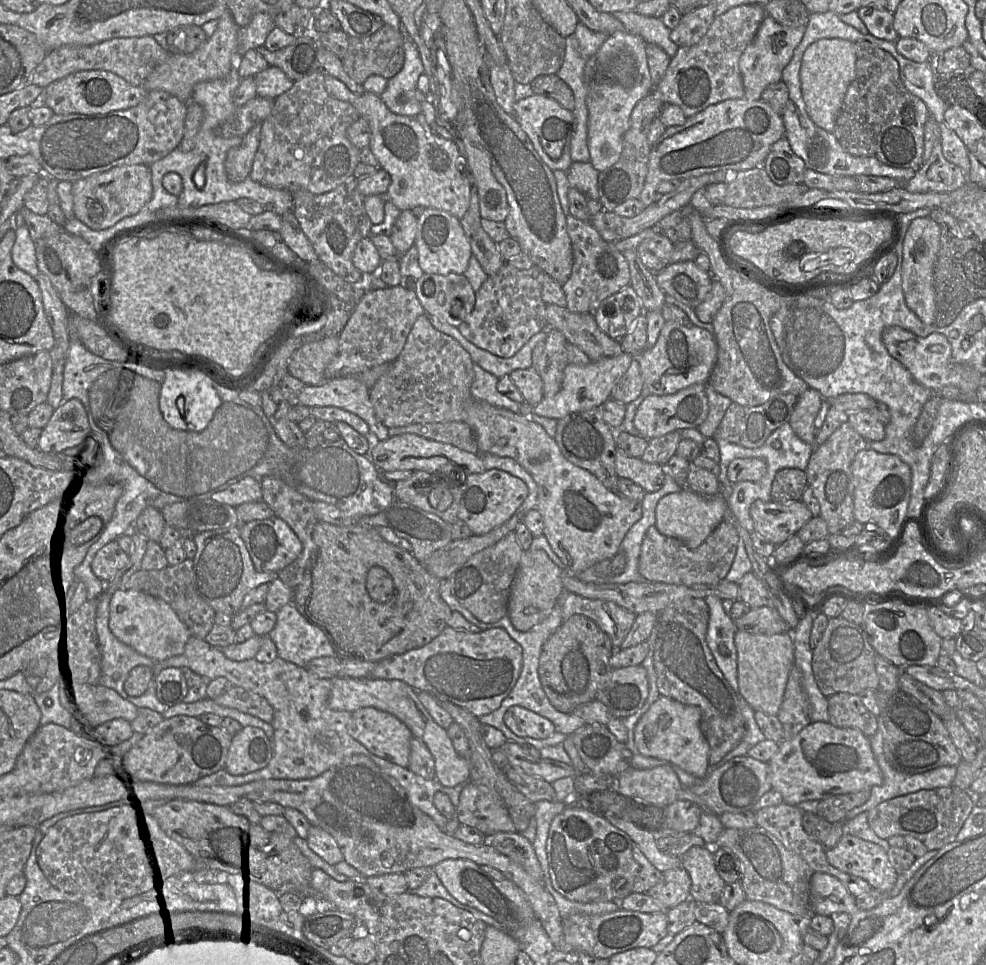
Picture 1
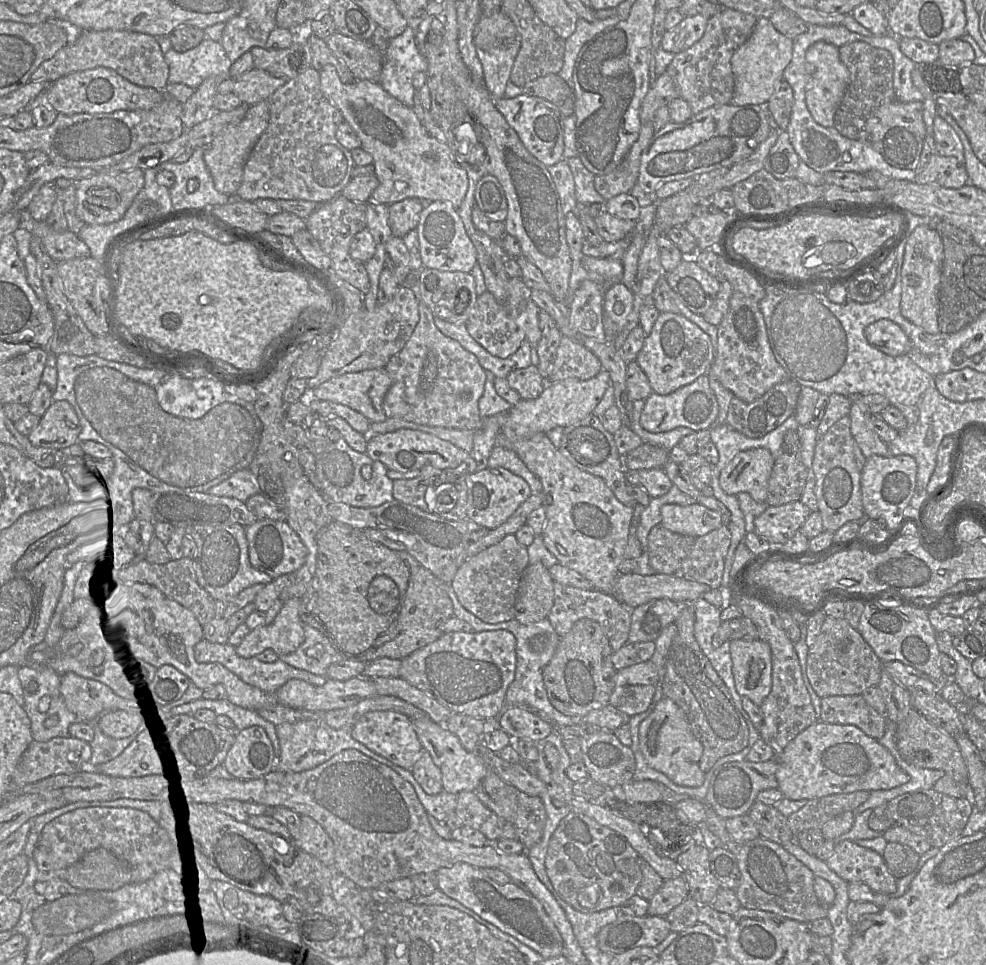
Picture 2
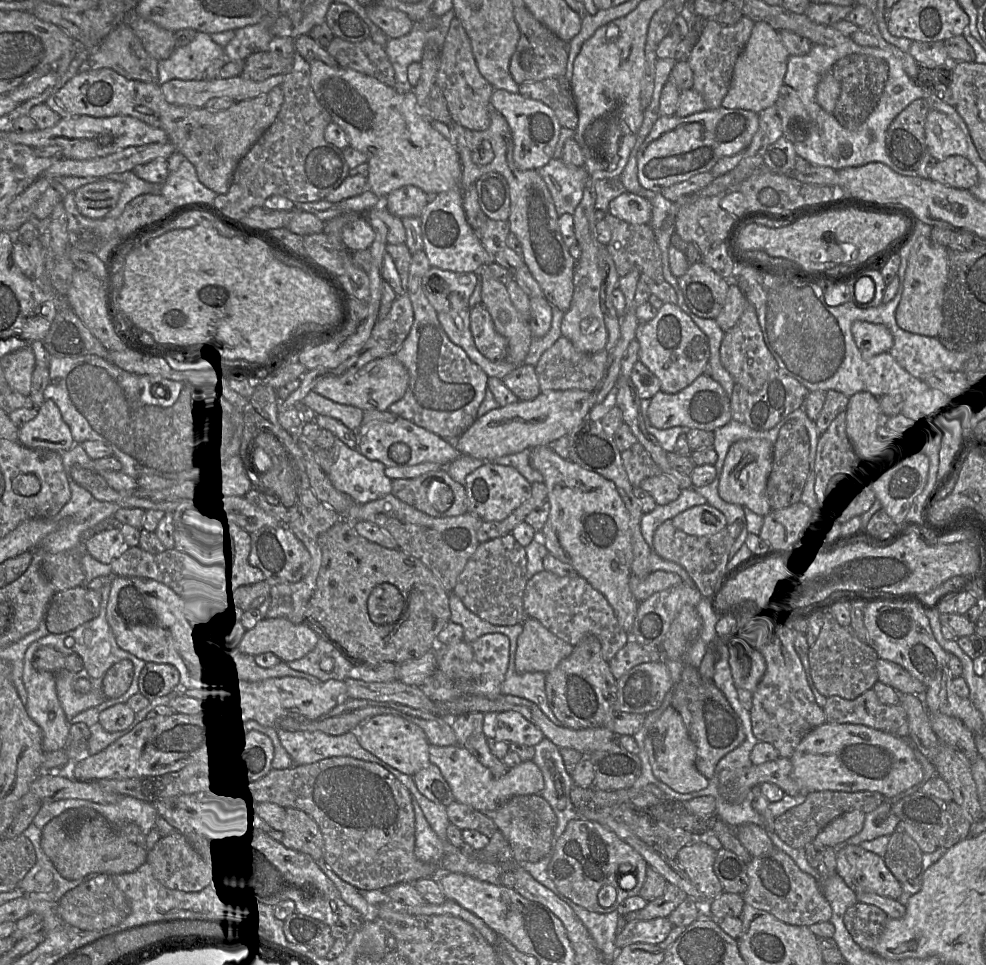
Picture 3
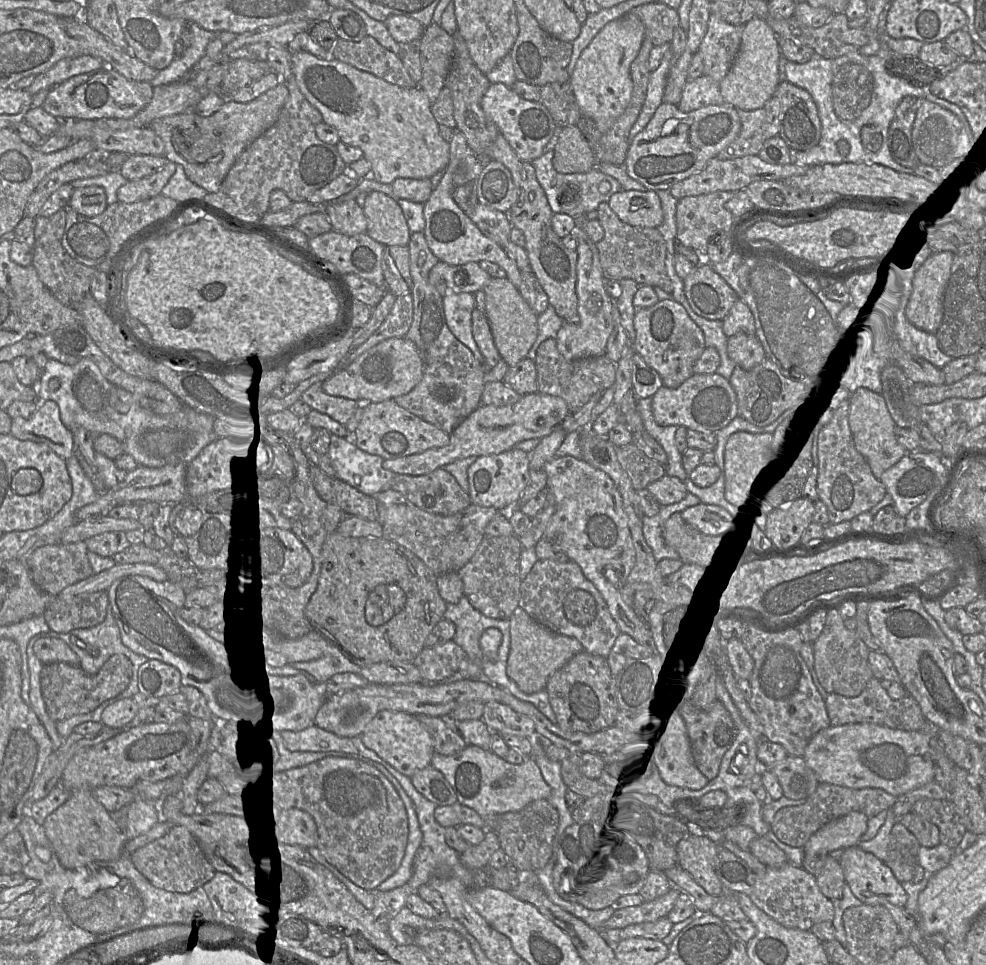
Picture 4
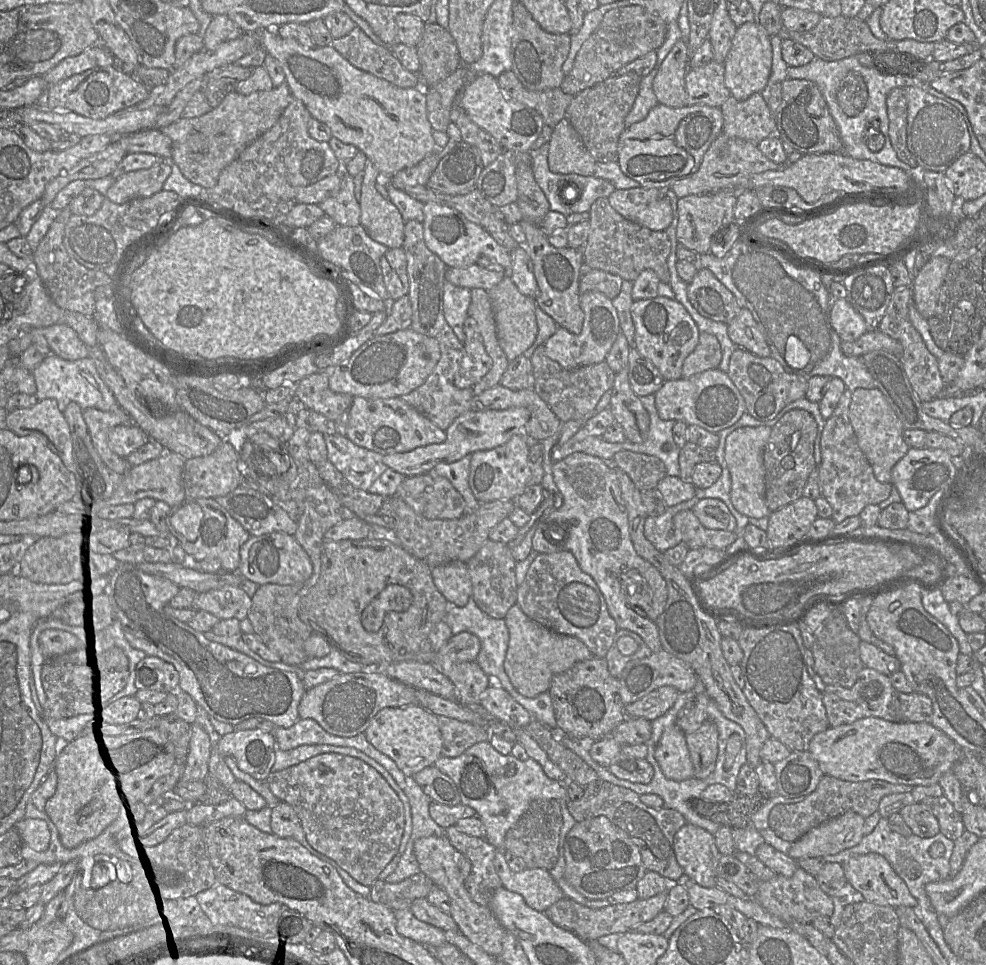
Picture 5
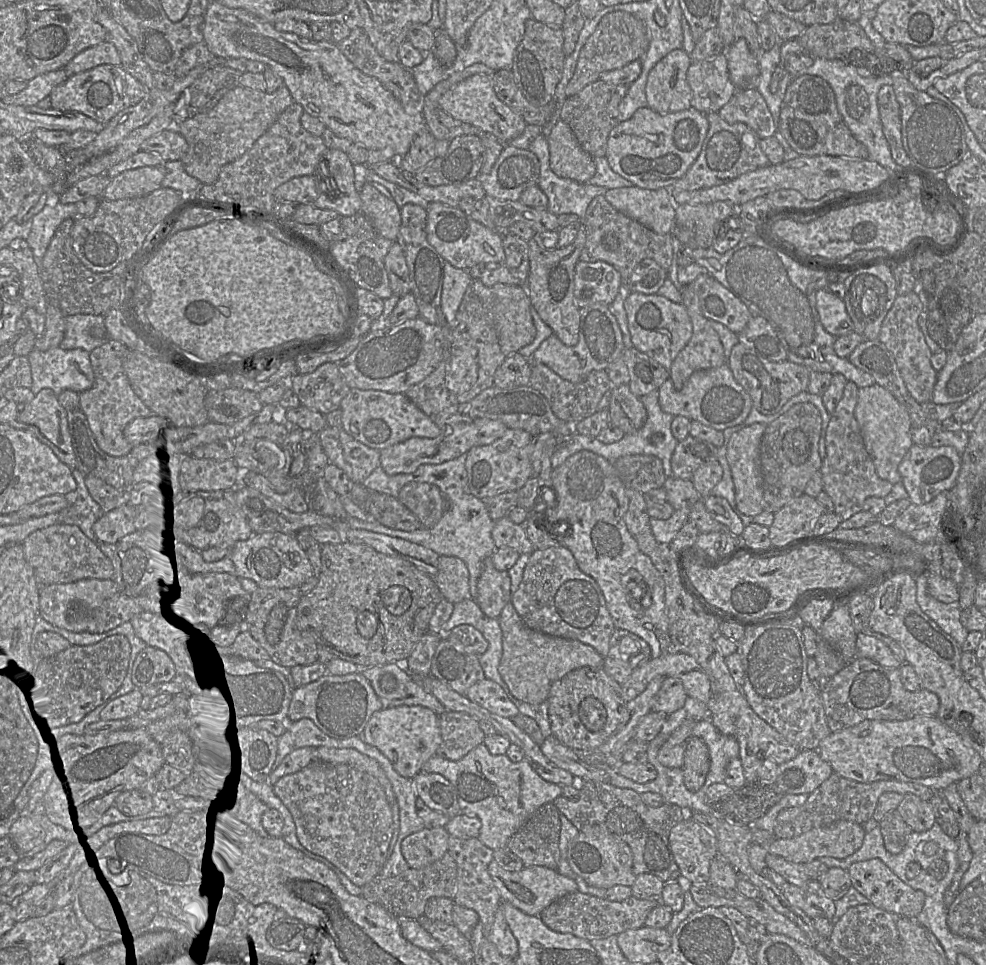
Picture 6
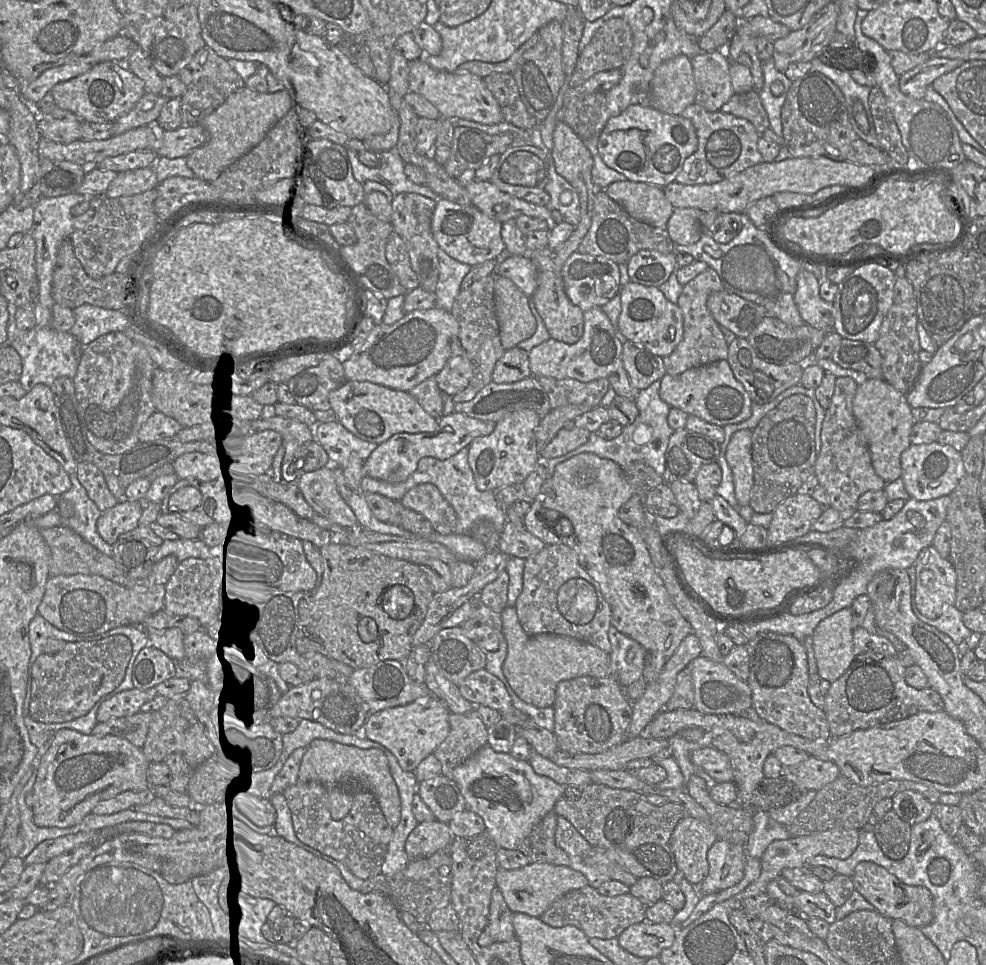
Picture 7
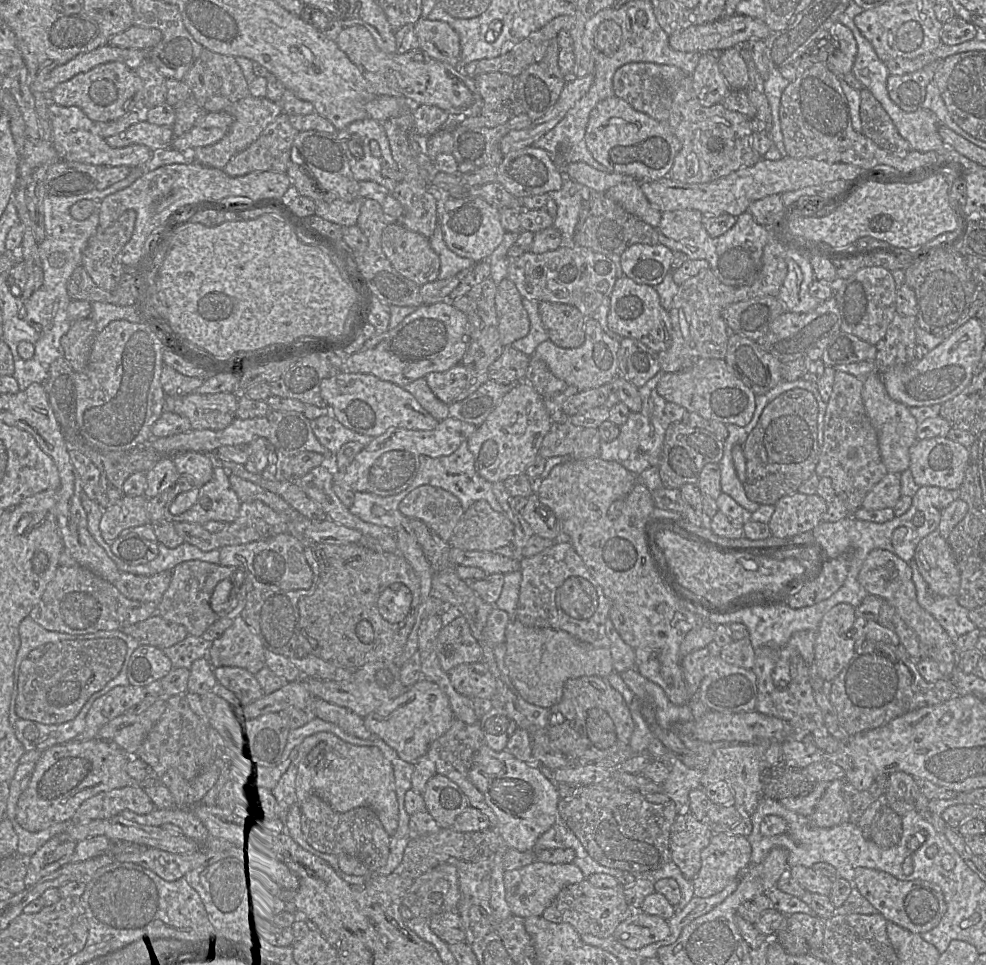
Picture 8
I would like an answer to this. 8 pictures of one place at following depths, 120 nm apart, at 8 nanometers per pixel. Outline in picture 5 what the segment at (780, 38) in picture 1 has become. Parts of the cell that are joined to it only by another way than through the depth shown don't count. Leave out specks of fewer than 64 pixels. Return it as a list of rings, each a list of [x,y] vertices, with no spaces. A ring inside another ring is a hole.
[[[757,21],[747,22],[737,28],[724,66],[724,82],[735,99],[744,101],[752,94],[760,93],[765,88],[772,67],[771,37]]]

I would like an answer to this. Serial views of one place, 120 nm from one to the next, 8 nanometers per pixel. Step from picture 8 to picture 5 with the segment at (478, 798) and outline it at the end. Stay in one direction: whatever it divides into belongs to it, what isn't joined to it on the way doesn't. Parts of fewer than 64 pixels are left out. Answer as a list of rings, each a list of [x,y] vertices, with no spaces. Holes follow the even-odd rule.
[[[437,716],[438,727],[443,738],[441,755],[455,758],[476,743],[488,741],[486,727],[468,722],[461,722],[445,716]]]

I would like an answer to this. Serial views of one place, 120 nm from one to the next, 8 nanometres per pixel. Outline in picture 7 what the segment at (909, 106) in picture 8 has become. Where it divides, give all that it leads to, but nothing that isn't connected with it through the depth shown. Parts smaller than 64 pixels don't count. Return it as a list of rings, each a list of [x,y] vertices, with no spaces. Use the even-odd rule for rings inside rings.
[[[930,57],[925,62],[899,76],[899,88],[903,94],[913,99],[923,99],[926,89],[938,77],[962,65],[960,58],[948,59]]]

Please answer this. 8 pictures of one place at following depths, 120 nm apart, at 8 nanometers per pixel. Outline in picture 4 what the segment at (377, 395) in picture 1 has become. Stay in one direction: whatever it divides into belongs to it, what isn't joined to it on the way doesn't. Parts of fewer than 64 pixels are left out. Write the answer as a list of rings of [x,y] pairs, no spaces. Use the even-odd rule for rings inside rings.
[[[412,233],[407,247],[412,280],[413,320],[405,338],[412,341],[419,351],[423,360],[423,377],[408,394],[392,400],[422,420],[451,434],[481,405],[487,370],[475,359],[470,349],[455,338],[446,324],[443,297],[428,280],[430,270],[439,260],[429,249],[424,233]]]

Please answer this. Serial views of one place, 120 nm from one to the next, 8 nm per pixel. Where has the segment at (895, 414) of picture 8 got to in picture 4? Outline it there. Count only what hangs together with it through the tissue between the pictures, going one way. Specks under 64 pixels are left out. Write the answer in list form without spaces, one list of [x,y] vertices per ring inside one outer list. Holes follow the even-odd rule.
[[[860,388],[849,399],[849,427],[855,448],[868,462],[873,475],[880,479],[882,474],[896,464],[907,450],[898,441],[894,433],[896,427],[885,400],[868,388]]]

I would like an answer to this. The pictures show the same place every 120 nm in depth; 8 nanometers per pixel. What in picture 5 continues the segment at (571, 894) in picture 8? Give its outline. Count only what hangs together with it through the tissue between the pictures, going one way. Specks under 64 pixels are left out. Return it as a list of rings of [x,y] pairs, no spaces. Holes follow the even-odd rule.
[[[663,892],[648,899],[638,898],[630,903],[610,904],[598,909],[581,905],[568,897],[563,897],[547,908],[544,913],[556,926],[572,932],[581,940],[588,942],[608,934],[635,930],[637,926],[652,920],[664,910],[667,897],[667,892]]]

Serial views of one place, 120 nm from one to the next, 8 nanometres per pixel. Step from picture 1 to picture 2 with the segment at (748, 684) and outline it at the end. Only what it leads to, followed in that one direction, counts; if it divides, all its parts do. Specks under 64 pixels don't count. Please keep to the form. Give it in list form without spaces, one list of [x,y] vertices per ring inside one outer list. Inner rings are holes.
[[[732,640],[730,654],[737,692],[760,706],[769,695],[772,684],[772,657],[768,643]]]

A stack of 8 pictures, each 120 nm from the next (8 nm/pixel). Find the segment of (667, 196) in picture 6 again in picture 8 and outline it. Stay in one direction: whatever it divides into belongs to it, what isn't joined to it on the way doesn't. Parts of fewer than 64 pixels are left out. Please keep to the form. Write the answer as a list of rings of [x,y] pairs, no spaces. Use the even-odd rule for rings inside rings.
[[[639,182],[618,184],[609,188],[605,194],[629,214],[641,219],[654,228],[658,227],[662,212],[649,203],[640,188]]]

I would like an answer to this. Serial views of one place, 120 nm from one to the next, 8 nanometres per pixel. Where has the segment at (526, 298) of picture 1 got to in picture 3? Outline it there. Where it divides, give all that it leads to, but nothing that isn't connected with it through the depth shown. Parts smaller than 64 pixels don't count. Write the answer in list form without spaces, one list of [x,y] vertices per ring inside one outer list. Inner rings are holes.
[[[482,303],[470,309],[470,330],[482,355],[493,362],[506,360],[507,340],[497,332],[490,313]]]

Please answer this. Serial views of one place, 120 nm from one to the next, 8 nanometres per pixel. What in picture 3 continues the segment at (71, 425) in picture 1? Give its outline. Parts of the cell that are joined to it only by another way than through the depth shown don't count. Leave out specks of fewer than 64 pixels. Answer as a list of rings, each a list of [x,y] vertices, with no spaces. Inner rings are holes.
[[[45,400],[37,416],[19,428],[18,442],[35,450],[69,451],[75,441],[53,400]]]

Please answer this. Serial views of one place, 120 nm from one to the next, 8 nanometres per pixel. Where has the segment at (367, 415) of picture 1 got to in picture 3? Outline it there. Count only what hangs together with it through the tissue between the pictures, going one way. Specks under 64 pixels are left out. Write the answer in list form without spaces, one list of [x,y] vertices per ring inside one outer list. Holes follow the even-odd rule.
[[[394,355],[370,361],[360,368],[350,368],[340,376],[319,381],[313,391],[339,404],[357,407],[363,411],[386,411],[404,396],[409,384],[409,374]]]

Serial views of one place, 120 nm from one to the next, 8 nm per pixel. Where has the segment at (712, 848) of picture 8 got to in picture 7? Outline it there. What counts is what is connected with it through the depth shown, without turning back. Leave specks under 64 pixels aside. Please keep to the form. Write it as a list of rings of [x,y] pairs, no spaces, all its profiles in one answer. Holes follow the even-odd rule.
[[[717,839],[707,853],[708,874],[697,886],[701,895],[713,894],[737,884],[744,875],[746,848]]]

